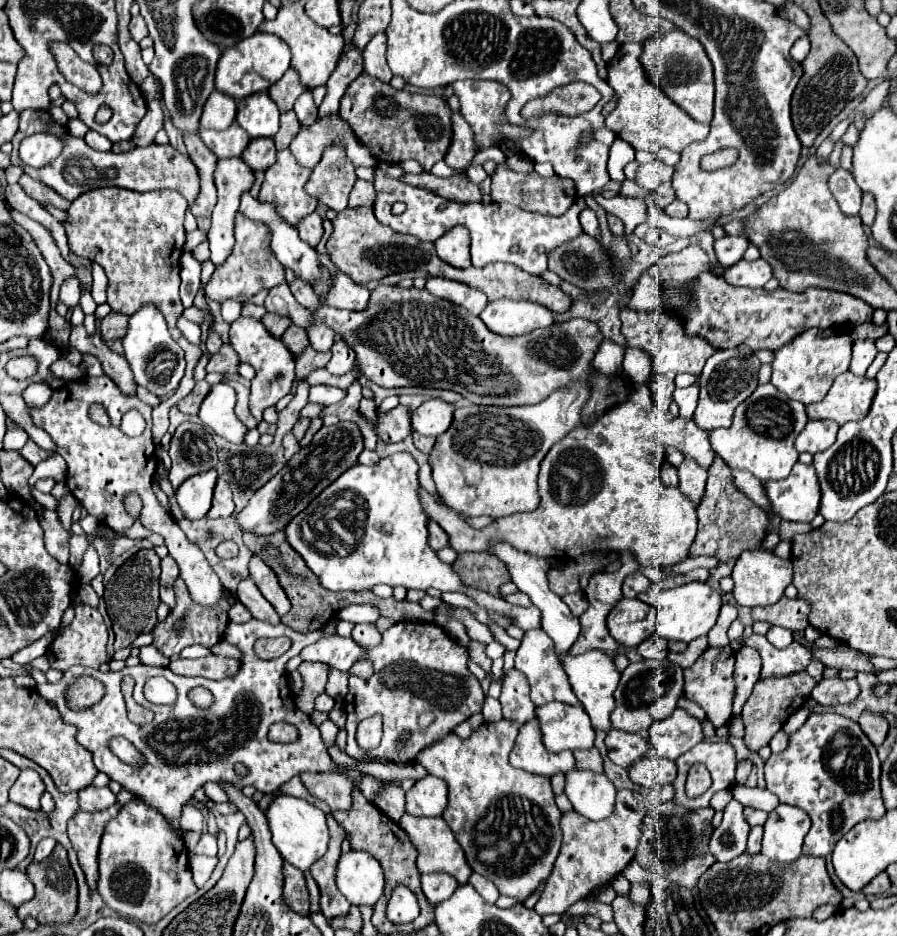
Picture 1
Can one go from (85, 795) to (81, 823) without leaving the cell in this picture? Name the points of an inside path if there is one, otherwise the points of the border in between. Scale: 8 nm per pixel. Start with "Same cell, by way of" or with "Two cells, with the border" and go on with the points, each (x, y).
Two cells, with the border (81, 809), (84, 812), (99, 812), (107, 810), (116, 802)

